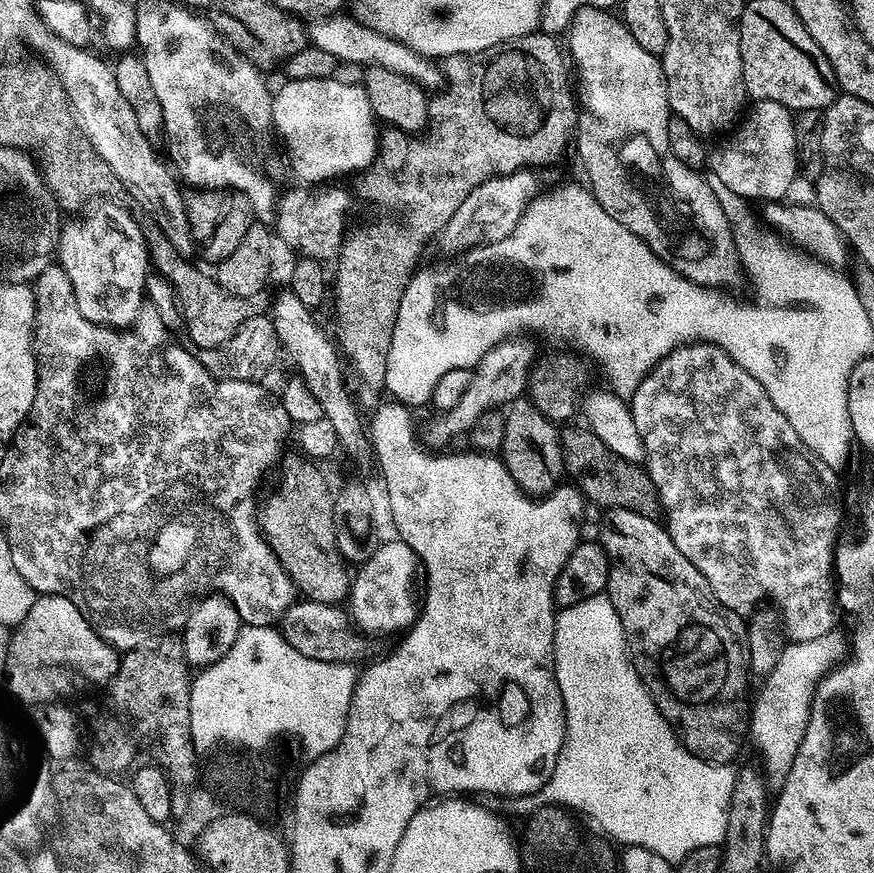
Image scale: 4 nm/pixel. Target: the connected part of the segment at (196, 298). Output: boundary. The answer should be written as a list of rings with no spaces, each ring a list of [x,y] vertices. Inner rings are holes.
[[[171,244],[166,246],[168,252],[164,252],[160,258],[150,256],[150,262],[158,262],[155,271],[164,275],[172,283],[176,296],[180,299],[180,316],[184,319],[184,328],[188,336],[200,348],[220,348],[236,331],[243,329],[248,324],[254,310],[243,296],[235,296],[222,286],[217,284],[211,275],[206,276],[198,269],[187,264],[183,253],[177,251]]]

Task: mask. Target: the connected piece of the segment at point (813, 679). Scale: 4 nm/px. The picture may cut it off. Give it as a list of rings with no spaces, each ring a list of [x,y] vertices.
[[[833,630],[822,638],[785,643],[777,665],[761,683],[763,686],[756,696],[753,708],[752,705],[750,708],[748,734],[764,756],[767,766],[765,769],[771,775],[777,774],[777,777],[782,778],[789,772],[793,757],[801,744],[804,719],[807,719],[811,707],[812,686],[818,684],[826,670],[833,669],[845,655],[846,642],[845,639],[843,642],[838,632]]]

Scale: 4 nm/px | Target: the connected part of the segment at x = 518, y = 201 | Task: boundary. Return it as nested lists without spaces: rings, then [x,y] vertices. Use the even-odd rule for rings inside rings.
[[[532,170],[505,172],[499,176],[492,176],[486,182],[482,182],[482,186],[470,190],[470,194],[466,194],[466,202],[462,202],[458,210],[454,210],[454,218],[446,222],[442,240],[452,248],[466,250],[477,244],[493,244],[506,238],[518,226],[528,205],[538,196],[536,174]]]

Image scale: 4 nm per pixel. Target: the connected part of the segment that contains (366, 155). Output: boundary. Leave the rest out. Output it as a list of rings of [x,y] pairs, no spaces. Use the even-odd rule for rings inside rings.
[[[332,77],[324,79],[287,79],[285,85],[273,95],[272,99],[272,122],[275,133],[277,132],[284,137],[284,140],[288,146],[288,156],[290,158],[290,166],[293,172],[301,183],[318,186],[326,184],[335,180],[334,178],[340,178],[342,176],[348,176],[350,174],[360,174],[367,171],[368,168],[374,163],[376,154],[379,152],[379,127],[377,118],[373,112],[373,107],[370,106],[369,96],[366,94],[363,85],[356,84],[343,84],[342,82],[336,82]]]

